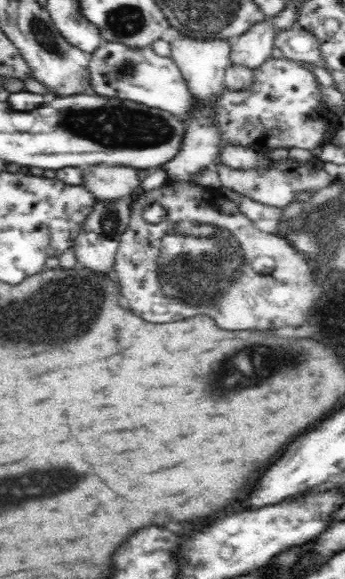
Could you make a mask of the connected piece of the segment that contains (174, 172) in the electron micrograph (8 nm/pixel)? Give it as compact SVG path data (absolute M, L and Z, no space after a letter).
M199 111L194 119L185 121L187 132L185 132L182 147L167 164L162 168L170 176L169 182L191 182L193 183L193 174L197 174L203 168L213 167L213 162L219 157L219 132L213 124L213 113L203 113Z

